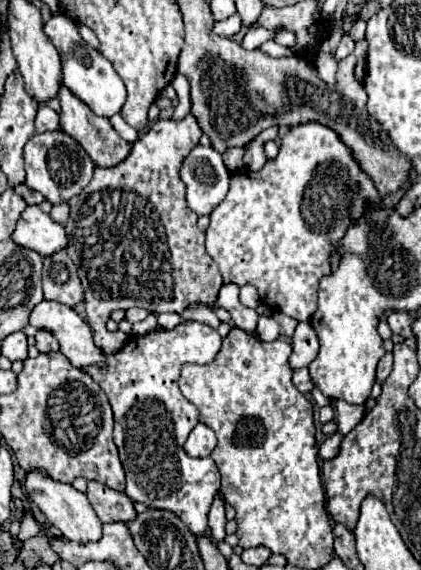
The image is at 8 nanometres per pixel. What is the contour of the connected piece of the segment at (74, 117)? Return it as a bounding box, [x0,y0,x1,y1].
[57,84,131,168]

